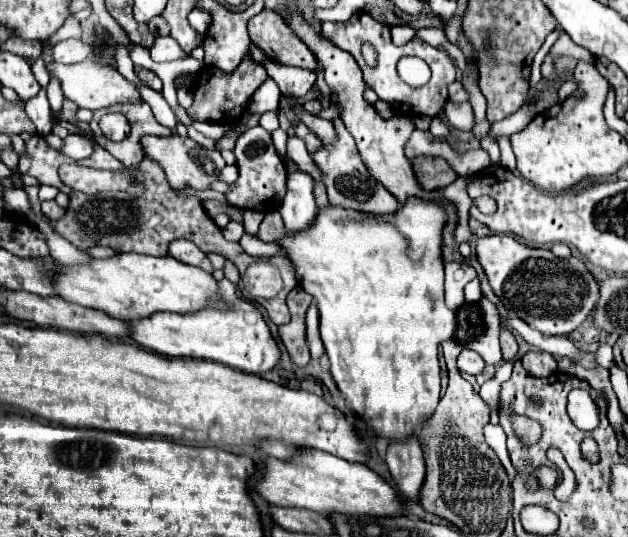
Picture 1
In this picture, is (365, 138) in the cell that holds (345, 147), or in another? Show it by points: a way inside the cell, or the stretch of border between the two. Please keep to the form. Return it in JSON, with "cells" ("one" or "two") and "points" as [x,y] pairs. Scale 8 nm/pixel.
{"cells":"two","points":[[339,117],[350,132],[350,135],[354,138],[360,152],[360,157],[364,165],[369,169],[372,177],[386,187],[399,201],[400,205]]}

